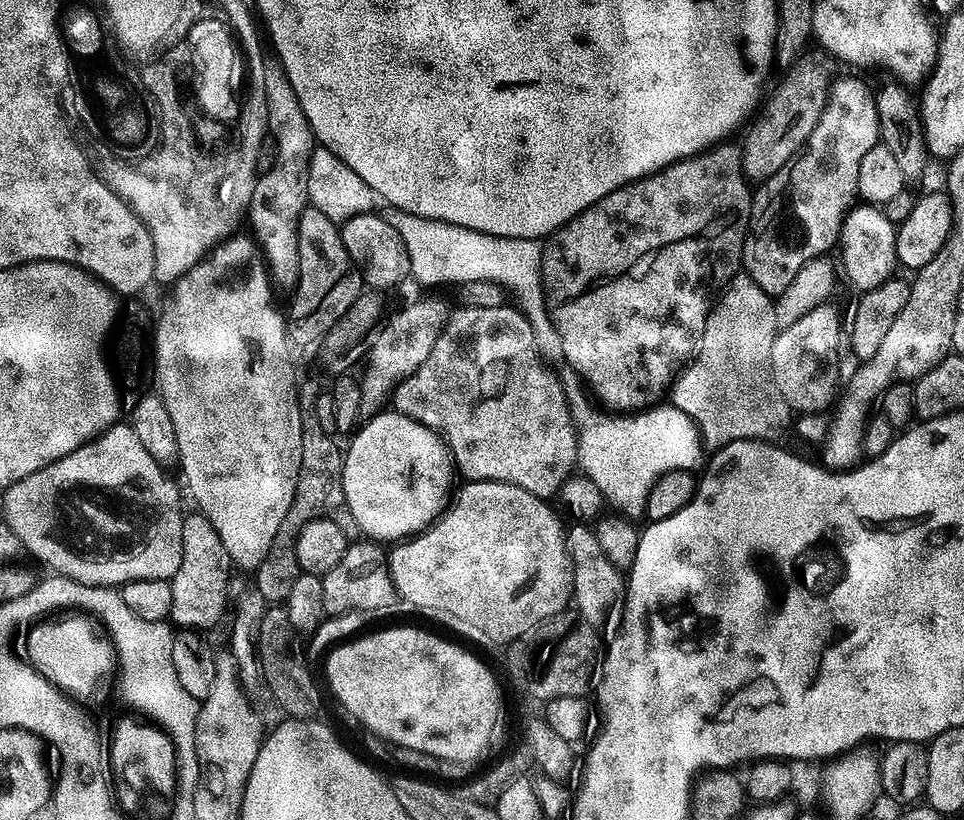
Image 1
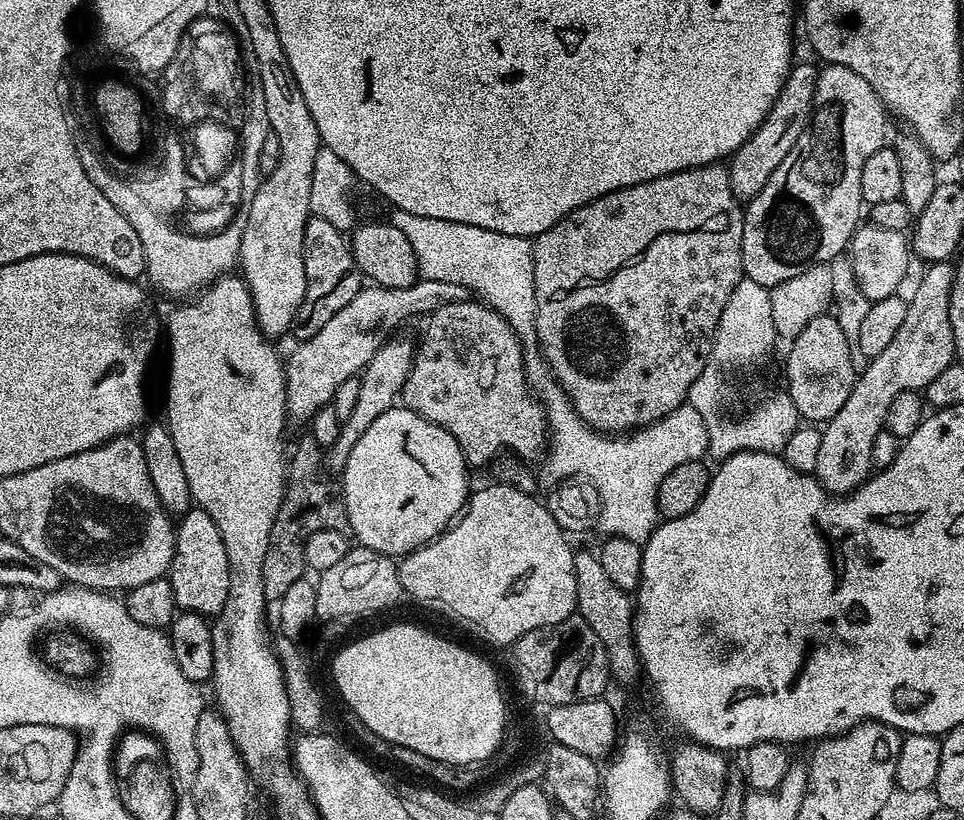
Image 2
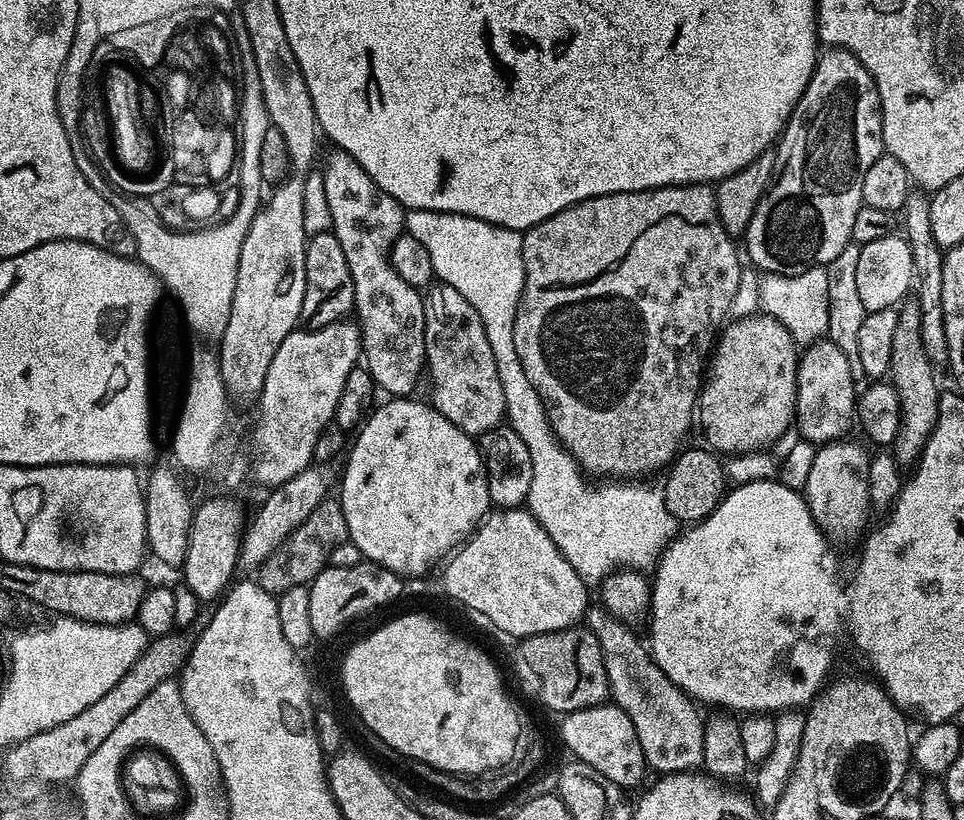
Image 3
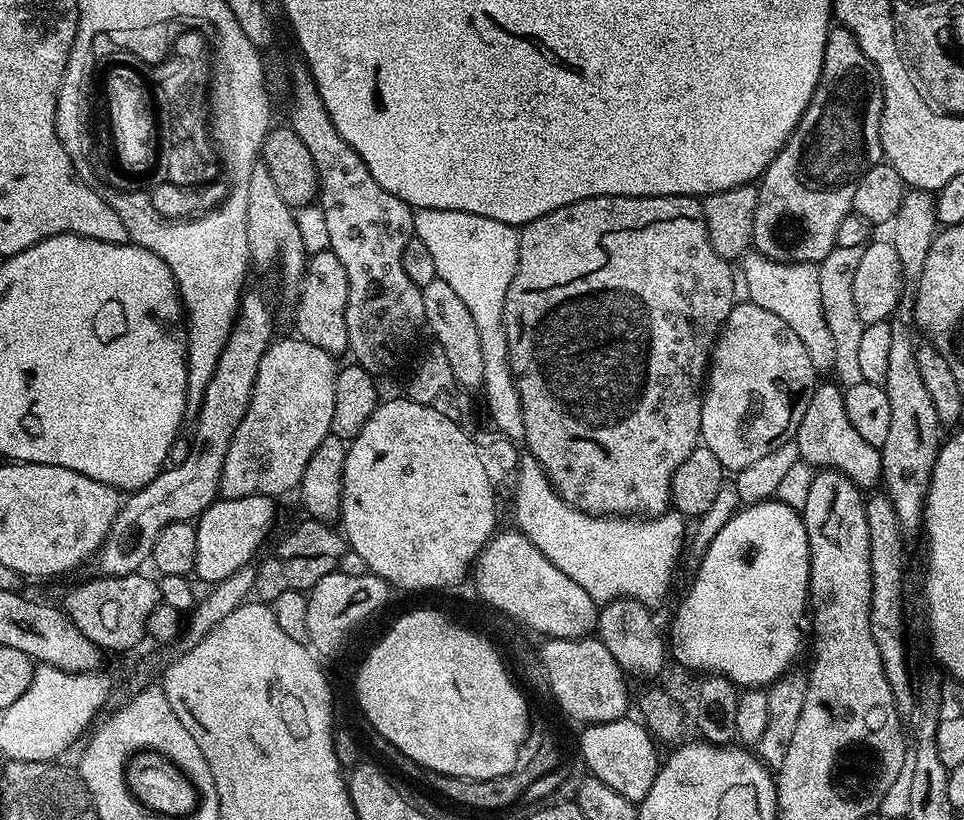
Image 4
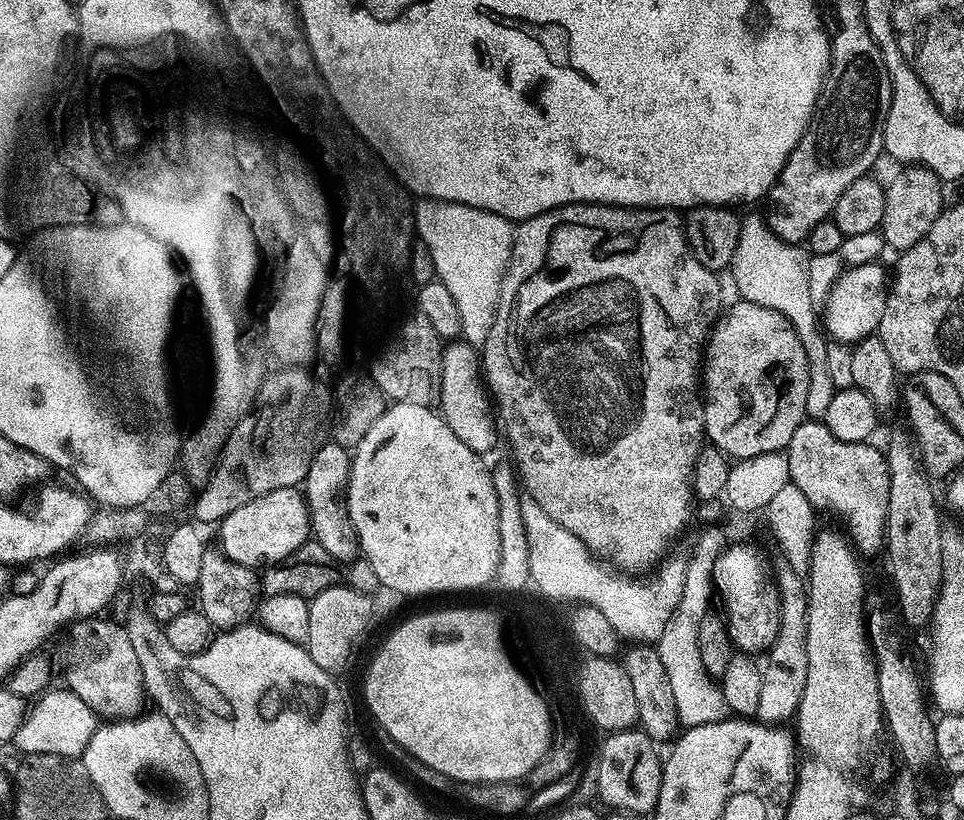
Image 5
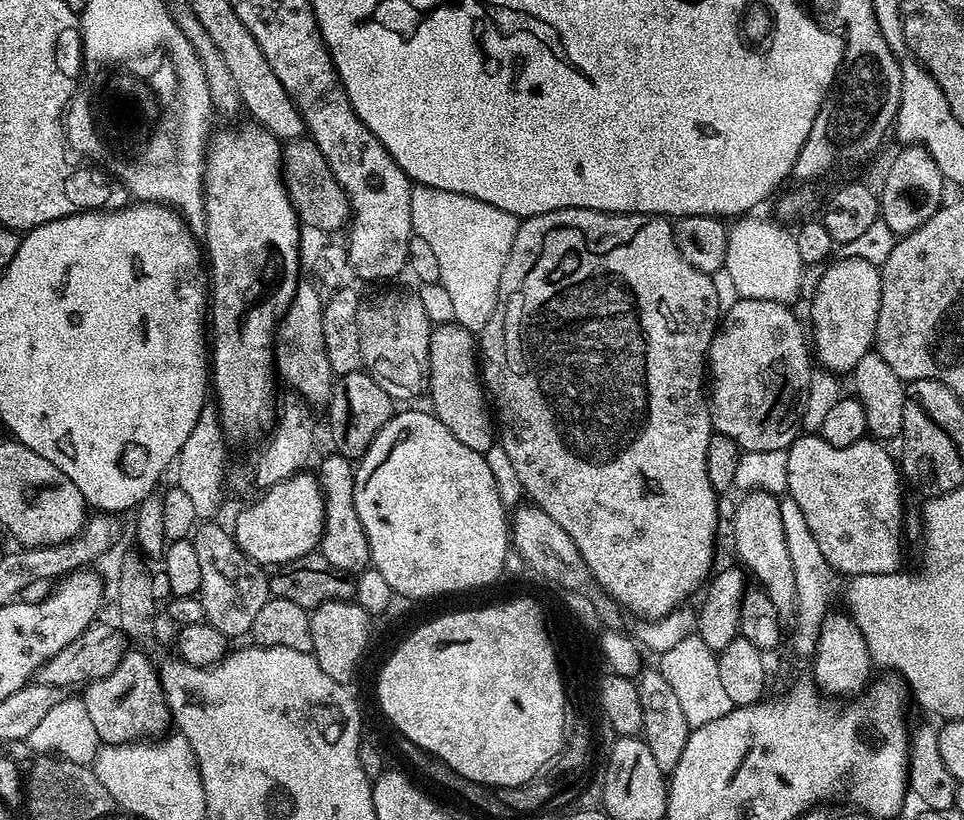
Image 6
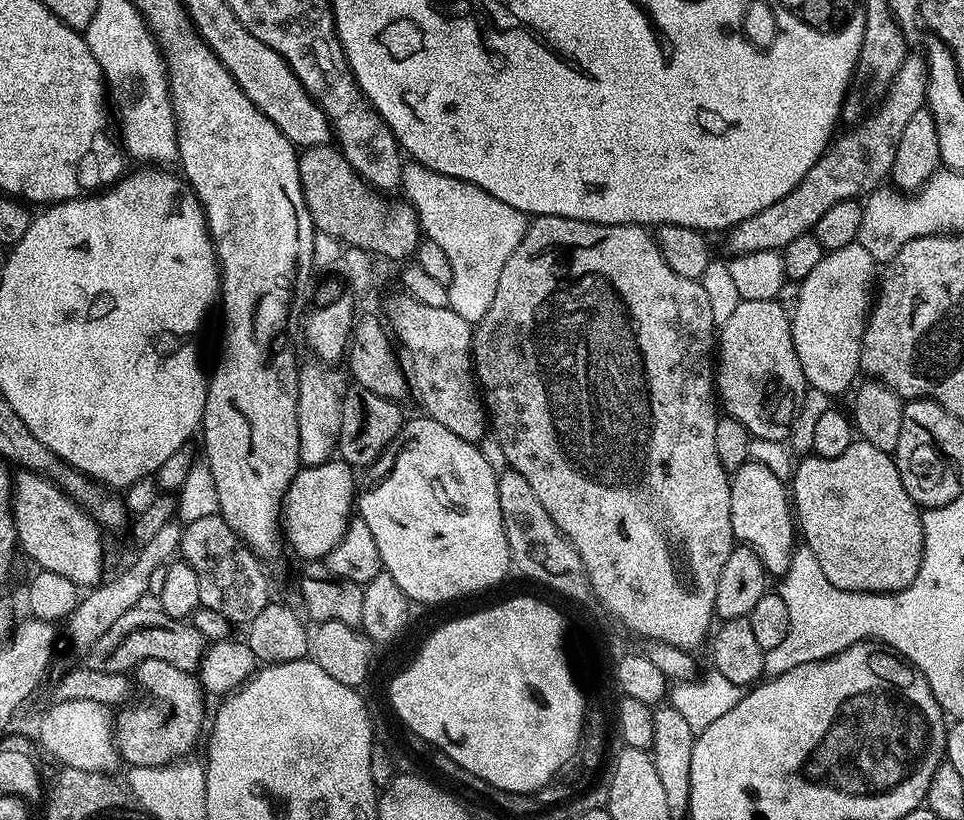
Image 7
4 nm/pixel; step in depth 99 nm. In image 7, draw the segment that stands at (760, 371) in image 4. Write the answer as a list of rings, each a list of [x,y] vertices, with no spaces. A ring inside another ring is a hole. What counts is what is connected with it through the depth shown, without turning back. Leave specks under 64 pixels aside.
[[[748,299],[737,301],[737,305],[727,316],[721,332],[719,329],[716,342],[716,373],[714,376],[714,384],[721,407],[725,410],[727,415],[734,417],[738,422],[742,422],[742,424],[746,426],[748,432],[753,436],[753,439],[766,441],[785,441],[791,435],[792,424],[796,420],[797,414],[800,412],[808,389],[805,371],[802,370],[802,364],[798,361],[797,351],[794,350],[791,317],[789,316],[787,309],[783,309],[778,303],[780,302],[775,299]]]

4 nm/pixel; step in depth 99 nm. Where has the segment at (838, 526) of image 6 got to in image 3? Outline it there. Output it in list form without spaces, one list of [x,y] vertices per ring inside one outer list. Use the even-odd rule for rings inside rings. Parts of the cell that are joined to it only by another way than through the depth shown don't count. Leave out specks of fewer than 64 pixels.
[[[827,338],[817,340],[807,345],[799,353],[797,366],[797,398],[794,417],[794,428],[800,431],[799,439],[808,440],[811,444],[821,446],[837,441],[849,435],[848,427],[854,424],[854,417],[858,412],[858,381],[850,374],[850,362],[846,354]]]

